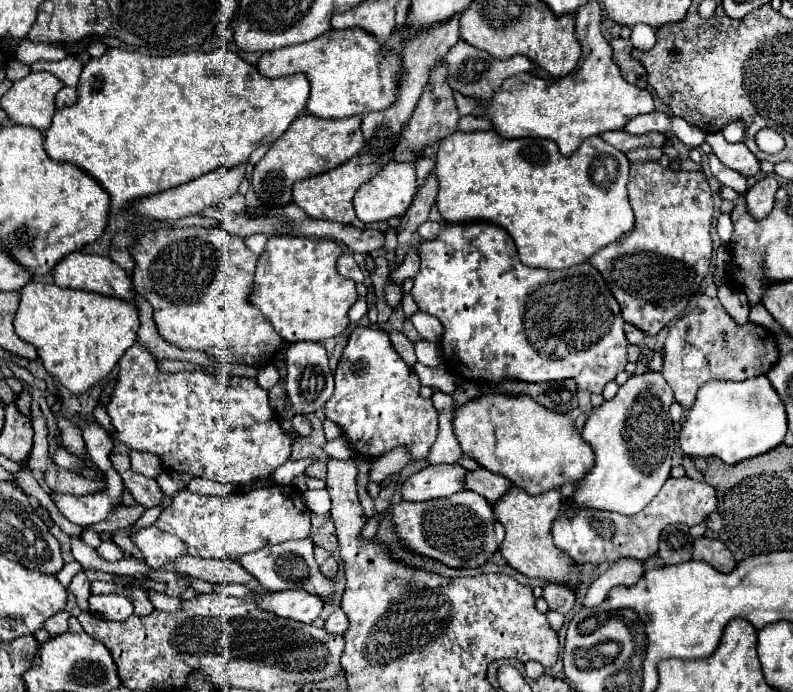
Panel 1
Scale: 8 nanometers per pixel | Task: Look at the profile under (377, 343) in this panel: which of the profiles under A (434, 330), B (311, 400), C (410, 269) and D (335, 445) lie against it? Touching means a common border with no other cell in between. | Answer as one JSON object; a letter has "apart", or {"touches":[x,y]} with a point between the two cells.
{"A":"apart","B":{"touches":[333,390]},"C":"apart","D":{"touches":[348,443]}}

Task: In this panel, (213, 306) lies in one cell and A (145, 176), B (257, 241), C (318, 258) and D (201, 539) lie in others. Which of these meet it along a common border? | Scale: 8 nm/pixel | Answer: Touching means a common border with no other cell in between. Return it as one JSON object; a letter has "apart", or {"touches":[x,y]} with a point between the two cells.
{"A":"apart","B":{"touches":[250,249]},"C":{"touches":[259,308]},"D":"apart"}

